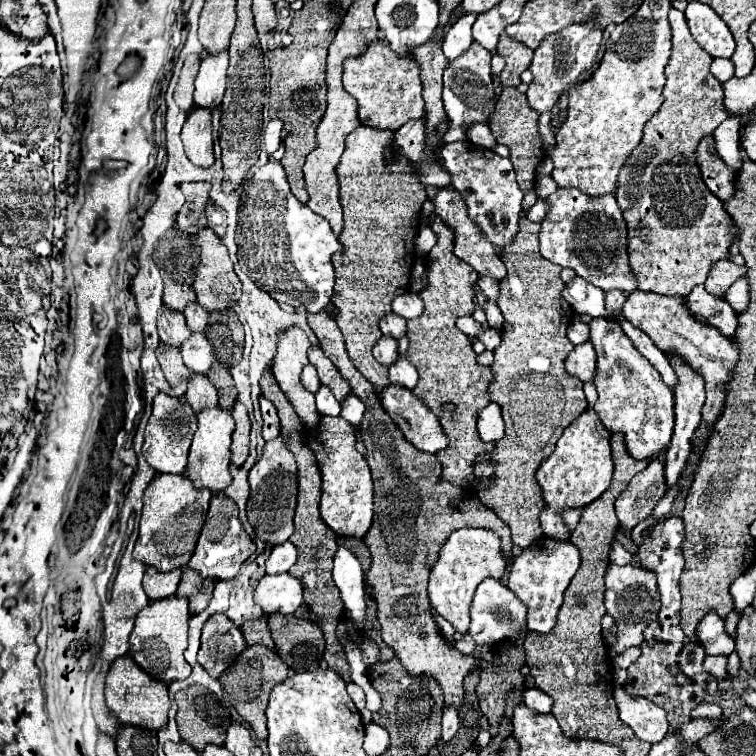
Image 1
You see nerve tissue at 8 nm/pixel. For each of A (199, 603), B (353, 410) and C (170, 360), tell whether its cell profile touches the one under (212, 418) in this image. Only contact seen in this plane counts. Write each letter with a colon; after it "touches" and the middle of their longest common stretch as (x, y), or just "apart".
A: apart
B: apart
C: apart

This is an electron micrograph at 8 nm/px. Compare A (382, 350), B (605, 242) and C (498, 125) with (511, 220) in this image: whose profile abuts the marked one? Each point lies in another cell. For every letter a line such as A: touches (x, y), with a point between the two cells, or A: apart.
A: apart
B: apart
C: touches (516, 182)

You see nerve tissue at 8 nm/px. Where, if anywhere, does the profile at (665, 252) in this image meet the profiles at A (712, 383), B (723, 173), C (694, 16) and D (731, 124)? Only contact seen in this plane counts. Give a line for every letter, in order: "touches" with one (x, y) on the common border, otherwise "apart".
A: touches (659, 293)
B: touches (701, 172)
C: touches (694, 37)
D: touches (719, 125)

